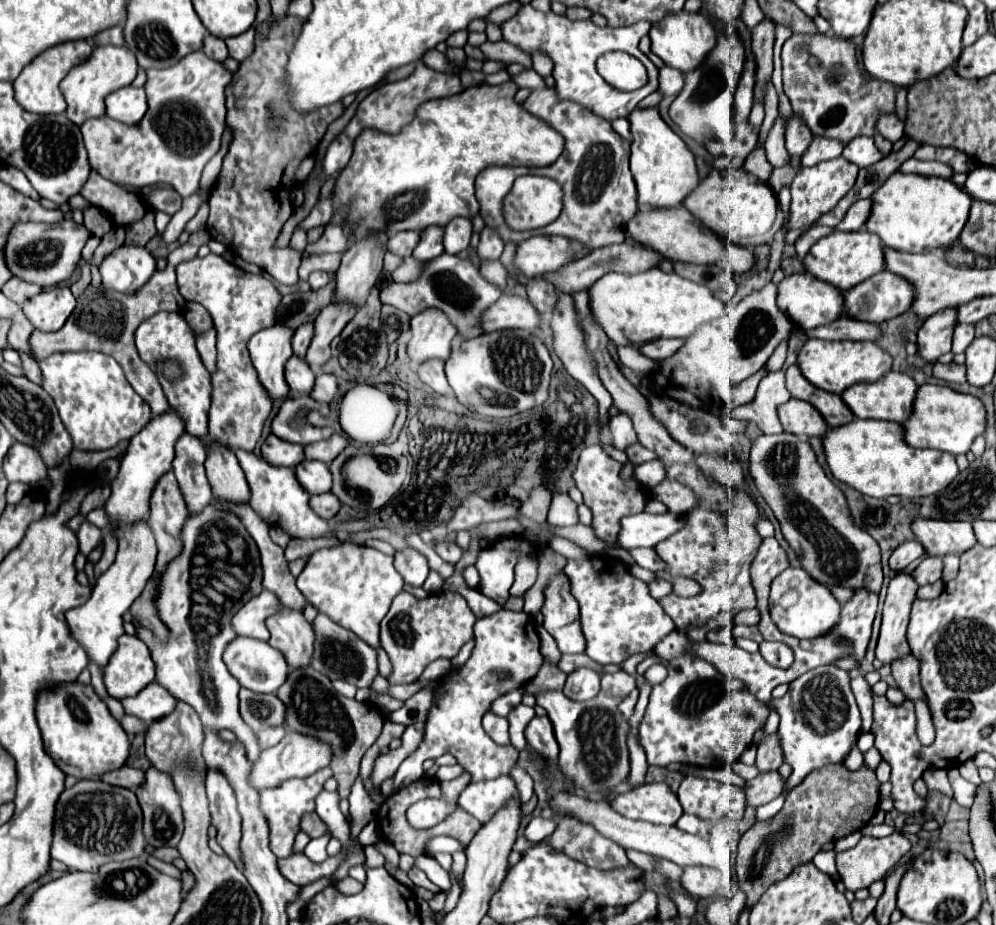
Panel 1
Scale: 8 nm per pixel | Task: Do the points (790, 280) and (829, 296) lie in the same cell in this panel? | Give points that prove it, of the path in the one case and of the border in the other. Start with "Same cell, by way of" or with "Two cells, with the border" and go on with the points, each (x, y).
Same cell, by way of (801, 296)

